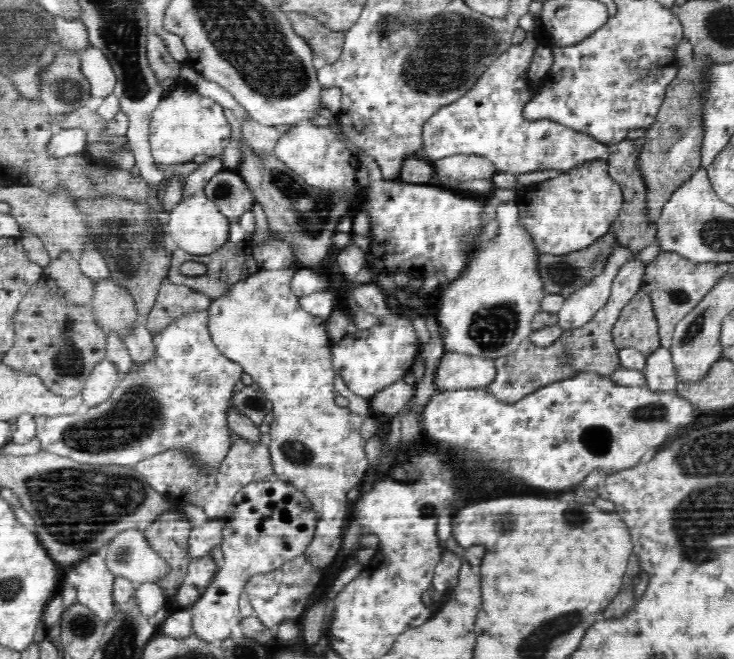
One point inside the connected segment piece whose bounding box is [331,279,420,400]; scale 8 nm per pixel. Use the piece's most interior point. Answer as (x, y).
(369, 360)

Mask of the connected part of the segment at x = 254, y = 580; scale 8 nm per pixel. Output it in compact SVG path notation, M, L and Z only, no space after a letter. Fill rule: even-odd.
M302 554L272 572L254 574L247 580L243 592L249 596L256 618L266 628L278 631L278 624L282 624L284 620L292 620L304 614L308 600L320 582L320 576L320 567L312 565Z

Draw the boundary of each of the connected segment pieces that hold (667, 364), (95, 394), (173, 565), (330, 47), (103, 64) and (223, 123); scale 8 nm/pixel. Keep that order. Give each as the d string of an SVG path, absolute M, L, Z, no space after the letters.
M662 347L647 355L643 373L646 377L645 386L652 392L675 391L679 381L671 352Z
M104 358L100 360L90 372L88 380L82 389L83 403L87 408L94 408L114 392L116 384L120 381L120 372L113 361Z
M168 511L154 519L154 522L143 530L150 548L164 557L170 567L168 575L153 583L160 586L171 610L172 598L186 582L188 566L192 561L187 554L188 538L192 529L192 524L184 512Z
M291 12L287 15L292 23L294 34L302 37L315 56L326 59L327 63L333 63L343 51L345 31L330 30L324 23L314 17L301 12Z
M88 46L81 53L81 71L85 80L89 81L92 96L108 96L113 93L116 83L114 69L100 49Z
M178 82L177 85L168 93L153 110L149 124L149 144L151 155L156 164L182 164L190 162L198 154L206 154L209 157L218 157L230 144L231 127L226 117L224 117L223 106L215 100L202 96L195 89L187 87L186 84Z

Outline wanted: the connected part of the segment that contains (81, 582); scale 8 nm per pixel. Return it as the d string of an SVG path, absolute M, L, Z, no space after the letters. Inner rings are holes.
M96 552L72 566L65 574L63 583L77 588L78 603L88 606L102 622L106 623L118 612L118 606L112 599L115 577Z

